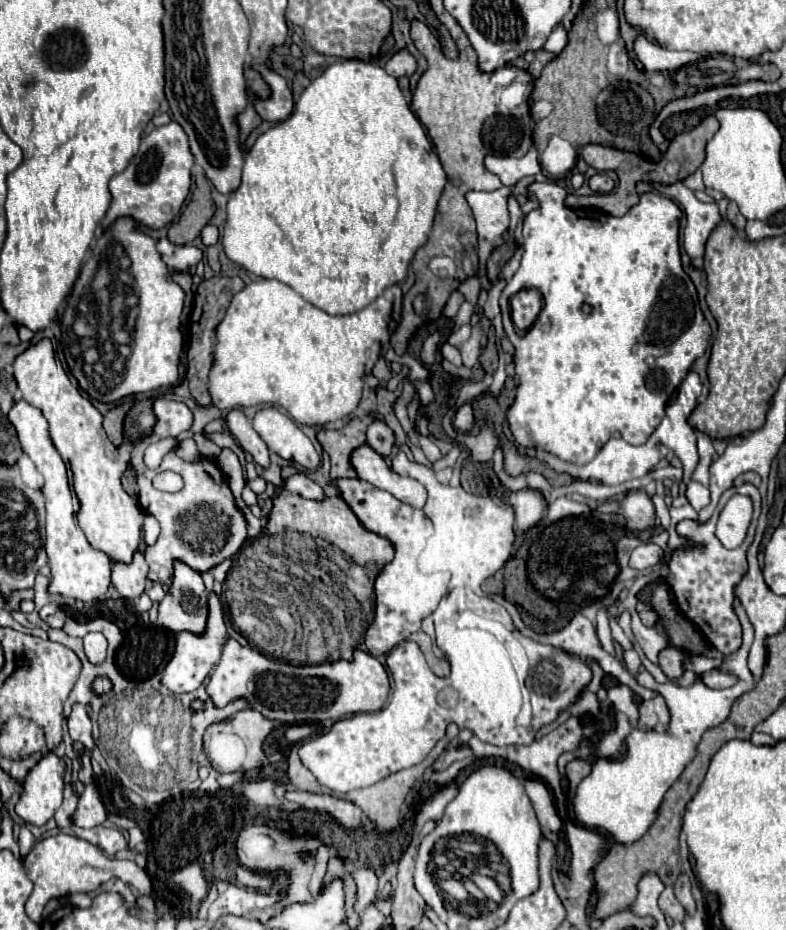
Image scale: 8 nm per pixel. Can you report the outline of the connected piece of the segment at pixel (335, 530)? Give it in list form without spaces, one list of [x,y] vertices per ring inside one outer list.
[[[288,492],[276,494],[272,498],[272,510],[268,514],[264,534],[282,534],[286,530],[306,532],[306,534],[318,536],[322,540],[328,540],[330,544],[334,544],[340,550],[344,550],[346,554],[350,554],[352,560],[358,562],[364,570],[382,572],[386,562],[390,562],[394,558],[394,544],[388,538],[366,530],[360,524],[360,520],[356,518],[356,514],[350,510],[350,506],[340,496],[332,496],[332,498],[324,498],[324,500],[308,500],[298,494],[288,494]]]

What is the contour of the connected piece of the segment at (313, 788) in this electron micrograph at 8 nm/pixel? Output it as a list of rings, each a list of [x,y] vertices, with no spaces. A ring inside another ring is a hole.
[[[299,745],[292,746],[287,760],[289,760],[290,782],[298,788],[298,790],[308,790],[308,792],[316,792],[316,794],[332,794],[330,790],[326,790],[314,776],[310,770],[306,770],[306,766],[302,766],[298,755]]]

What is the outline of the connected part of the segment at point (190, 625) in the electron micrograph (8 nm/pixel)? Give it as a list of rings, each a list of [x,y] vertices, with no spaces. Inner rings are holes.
[[[174,562],[172,584],[170,584],[166,596],[158,604],[158,622],[172,632],[188,630],[188,632],[200,634],[204,630],[206,618],[208,618],[208,604],[206,604],[208,598],[206,596],[208,596],[208,592],[204,588],[202,576],[196,570],[192,570],[190,566],[186,566],[184,562]]]

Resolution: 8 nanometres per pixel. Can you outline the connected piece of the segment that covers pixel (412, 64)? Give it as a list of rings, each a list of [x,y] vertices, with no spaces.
[[[398,50],[386,64],[386,72],[394,78],[402,78],[402,76],[412,76],[416,72],[418,64],[416,58],[408,52],[408,50]]]

